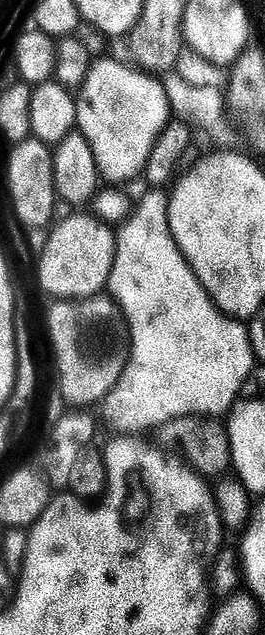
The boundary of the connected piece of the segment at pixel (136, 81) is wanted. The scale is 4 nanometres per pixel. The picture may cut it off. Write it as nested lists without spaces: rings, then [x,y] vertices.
[[[96,60],[77,97],[77,129],[85,135],[85,139],[89,139],[100,174],[104,178],[120,177],[123,181],[137,176],[138,173],[140,176],[144,172],[151,148],[155,146],[159,132],[167,126],[169,120],[167,93],[163,90],[162,83],[159,82],[162,80],[128,65],[122,65],[119,61]]]

